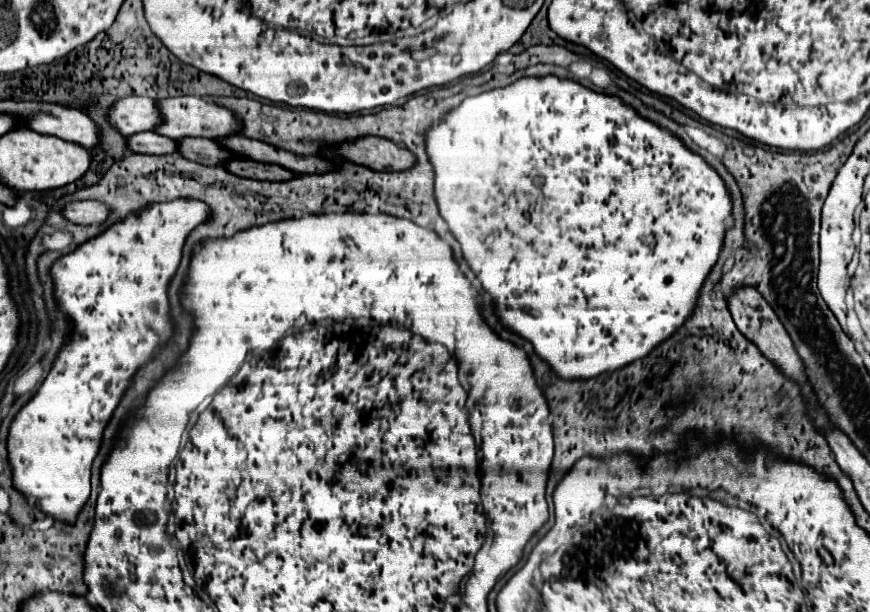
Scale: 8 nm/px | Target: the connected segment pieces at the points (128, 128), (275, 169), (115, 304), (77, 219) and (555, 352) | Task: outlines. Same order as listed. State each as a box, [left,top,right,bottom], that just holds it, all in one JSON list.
[[110,96,162,136],[226,160,298,182],[8,200,208,522],[64,200,110,224],[426,76,732,380]]

